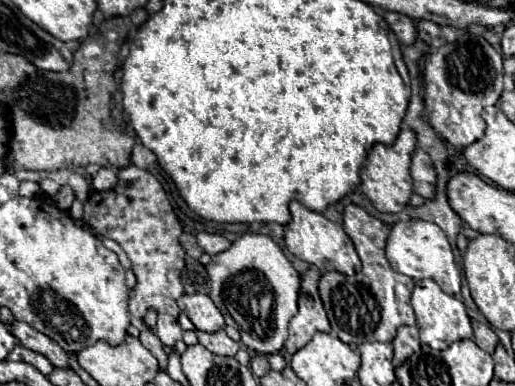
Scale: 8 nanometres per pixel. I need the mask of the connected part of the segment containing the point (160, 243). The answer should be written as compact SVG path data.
M133 164L121 168L115 190L93 192L85 200L83 218L105 238L113 238L127 252L137 276L135 288L129 290L129 312L133 318L145 316L147 310L157 312L157 336L165 346L173 348L175 342L183 338L183 330L177 324L181 314L177 298L183 294L179 274L185 266L185 250L179 244L179 236L183 232L181 222L177 220L161 182L151 172Z

